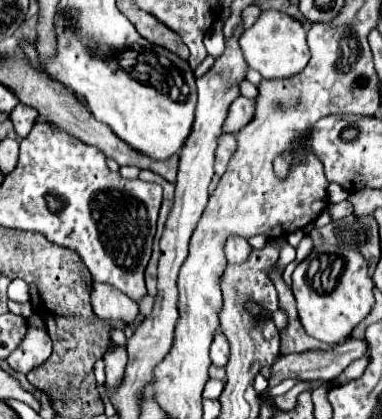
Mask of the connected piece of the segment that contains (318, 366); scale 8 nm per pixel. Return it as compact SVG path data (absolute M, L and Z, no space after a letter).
M348 339L342 345L326 351L281 354L270 367L271 376L267 389L290 377L300 381L334 381L352 361L360 359L364 353L366 341Z

